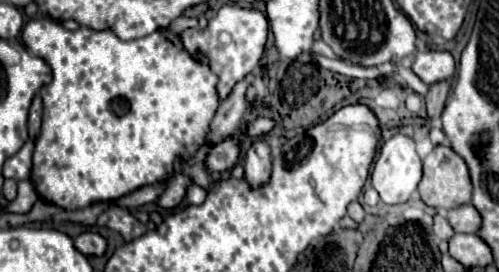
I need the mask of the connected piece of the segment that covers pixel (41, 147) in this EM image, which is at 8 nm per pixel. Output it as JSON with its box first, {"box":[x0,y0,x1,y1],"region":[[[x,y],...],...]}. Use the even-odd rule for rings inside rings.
{"box":[22,18,220,210],"region":[[[40,18],[40,20],[28,20],[24,30],[22,30],[22,42],[26,44],[28,50],[32,50],[34,56],[40,56],[42,60],[46,60],[46,64],[52,68],[52,82],[46,84],[40,94],[44,100],[44,114],[42,116],[42,132],[36,138],[36,148],[34,148],[34,166],[32,166],[32,182],[36,186],[36,192],[40,194],[40,198],[44,198],[46,202],[52,202],[56,206],[62,206],[66,210],[78,210],[78,208],[86,208],[94,202],[110,202],[110,200],[118,200],[142,186],[148,184],[158,184],[160,180],[170,180],[172,172],[174,172],[174,160],[182,158],[188,160],[192,158],[204,144],[208,144],[208,130],[210,130],[210,122],[216,114],[216,108],[220,104],[220,96],[216,92],[216,84],[218,84],[218,76],[210,70],[208,64],[196,62],[190,52],[182,46],[178,34],[170,32],[168,28],[156,30],[148,36],[142,38],[134,38],[134,40],[118,40],[118,36],[110,30],[106,32],[96,32],[90,28],[78,28],[78,30],[66,30],[60,24],[56,24],[50,18]]]}

